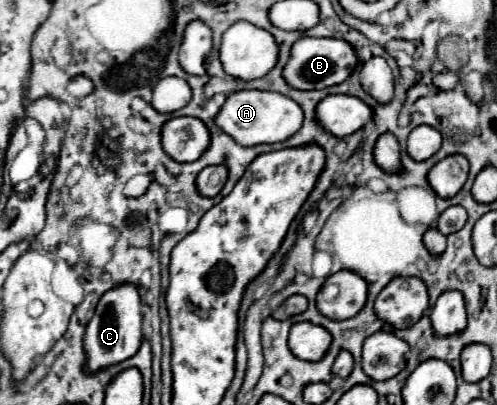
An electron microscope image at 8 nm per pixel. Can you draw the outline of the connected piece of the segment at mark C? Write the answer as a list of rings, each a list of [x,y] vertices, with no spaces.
[[[119,284],[111,290],[107,290],[97,308],[93,318],[87,324],[85,330],[85,338],[83,338],[83,346],[87,352],[87,368],[91,368],[91,372],[123,362],[127,358],[131,358],[143,340],[143,332],[141,332],[141,324],[143,324],[143,312],[141,312],[141,296],[135,284]]]

